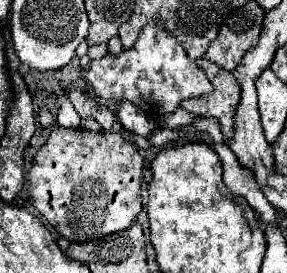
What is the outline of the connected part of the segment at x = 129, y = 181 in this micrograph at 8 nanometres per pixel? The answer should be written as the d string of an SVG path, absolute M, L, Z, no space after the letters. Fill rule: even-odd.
M55 127L29 171L33 207L69 241L91 241L131 227L141 211L143 157L119 133Z

